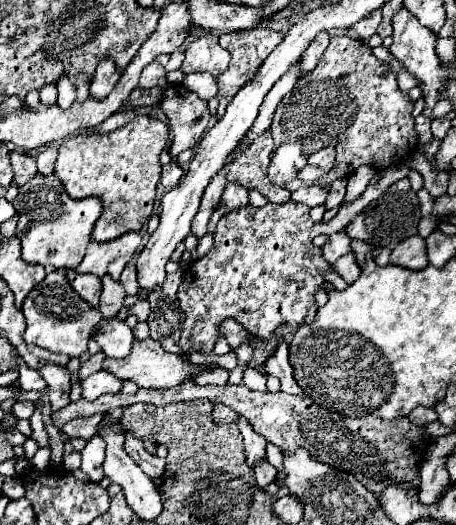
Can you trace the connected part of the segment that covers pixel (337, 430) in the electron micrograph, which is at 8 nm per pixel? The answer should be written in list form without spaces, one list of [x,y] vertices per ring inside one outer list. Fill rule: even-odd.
[[[183,381],[171,389],[139,389],[135,395],[119,393],[119,395],[101,395],[97,401],[81,399],[77,403],[67,405],[65,409],[53,413],[55,425],[61,429],[65,421],[71,421],[81,415],[107,413],[115,407],[129,407],[135,403],[153,403],[167,405],[177,401],[193,401],[193,399],[209,399],[211,403],[225,403],[243,415],[253,429],[263,435],[269,443],[277,445],[283,453],[293,455],[295,449],[305,447],[315,461],[331,465],[337,471],[345,471],[355,475],[373,495],[383,493],[389,483],[419,489],[421,485],[421,463],[425,461],[425,451],[429,449],[429,437],[423,435],[425,427],[413,425],[407,417],[397,421],[381,421],[377,417],[345,417],[333,413],[325,407],[315,405],[307,395],[287,395],[287,393],[261,393],[251,391],[245,385],[223,385],[223,387],[199,387],[197,383]]]

